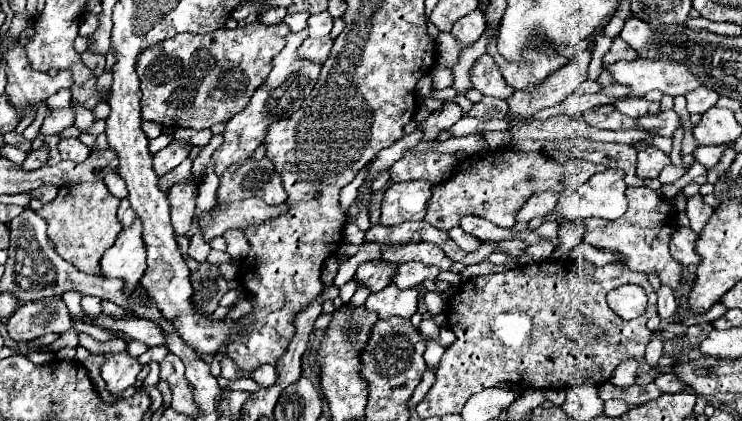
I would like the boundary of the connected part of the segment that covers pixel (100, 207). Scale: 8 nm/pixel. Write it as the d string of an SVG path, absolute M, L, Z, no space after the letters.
M82 182L62 186L52 202L46 202L38 214L48 222L48 238L54 242L58 254L72 262L80 272L98 276L98 262L102 254L116 242L122 226L116 218L118 198L114 198L104 182Z

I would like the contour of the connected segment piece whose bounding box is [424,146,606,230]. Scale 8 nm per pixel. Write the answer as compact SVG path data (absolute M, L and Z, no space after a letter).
M502 146L496 150L486 150L482 154L476 154L468 160L464 160L454 178L450 178L450 182L442 182L438 186L432 186L432 198L428 202L428 212L426 212L426 222L436 226L438 230L450 230L452 226L460 226L460 220L468 214L472 216L480 216L484 220L490 220L492 224L500 226L500 228L512 228L516 222L516 214L520 212L522 204L526 202L526 198L530 198L532 194L540 192L540 190L554 190L554 192L564 192L568 186L578 186L584 184L592 174L606 170L602 164L594 164L588 160L580 160L580 158L572 158L568 160L568 164L554 164L544 152L516 152L512 146Z

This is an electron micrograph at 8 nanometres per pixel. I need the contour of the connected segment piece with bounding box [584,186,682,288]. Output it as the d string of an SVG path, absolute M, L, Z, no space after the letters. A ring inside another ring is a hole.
M638 186L638 188L628 188L626 190L628 198L628 210L624 212L622 218L618 220L598 220L598 218L588 218L586 220L586 234L584 242L592 244L594 248L600 250L616 250L622 254L622 264L628 266L632 272L642 272L642 274L656 274L664 286L678 288L682 280L682 264L674 260L668 252L668 242L672 238L672 232L678 228L678 210L676 206L662 198L658 192L654 192L648 186Z

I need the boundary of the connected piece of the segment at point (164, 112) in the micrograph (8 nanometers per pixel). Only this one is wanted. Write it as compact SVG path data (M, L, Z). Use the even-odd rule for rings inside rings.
M256 22L238 26L234 30L220 28L208 34L180 34L144 48L136 60L136 74L140 78L142 90L142 120L152 120L162 126L166 124L166 128L182 126L196 130L210 128L212 124L222 120L230 120L234 114L244 110L254 90L258 90L258 86L266 80L266 74L270 74L272 58L284 48L284 36L288 32L290 28L284 22L278 26L266 26L262 22Z

